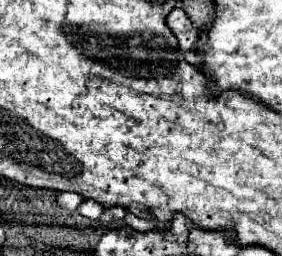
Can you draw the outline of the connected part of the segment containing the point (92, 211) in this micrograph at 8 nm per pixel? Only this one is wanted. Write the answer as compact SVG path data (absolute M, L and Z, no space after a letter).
M84 200L84 204L80 204L78 212L80 212L82 216L86 216L86 218L98 220L98 218L102 216L102 212L104 212L104 206L102 206L100 202L96 202L96 200Z

